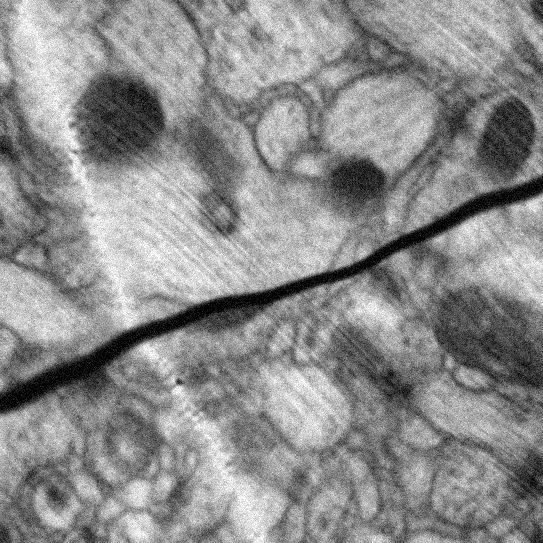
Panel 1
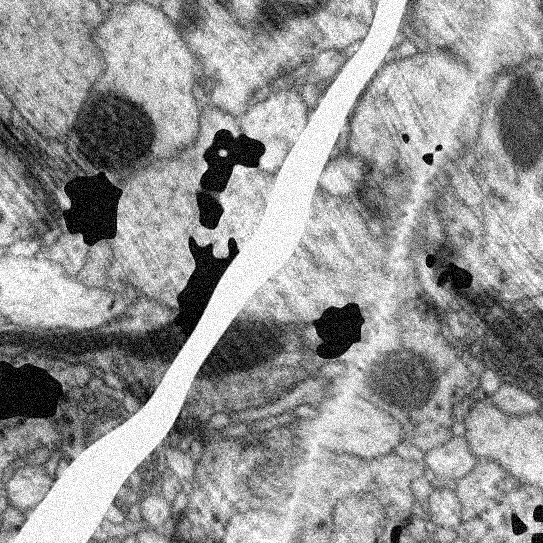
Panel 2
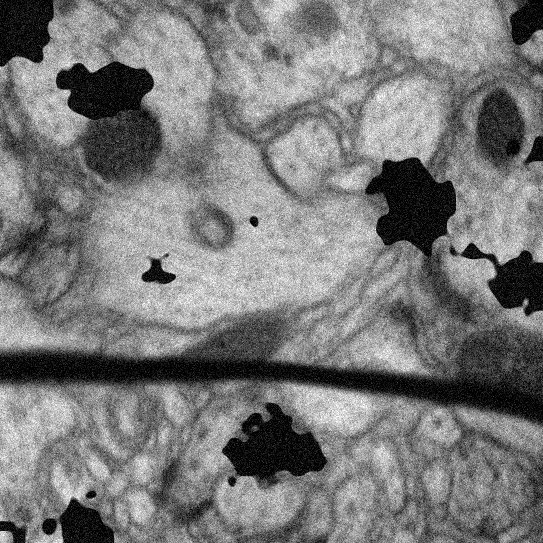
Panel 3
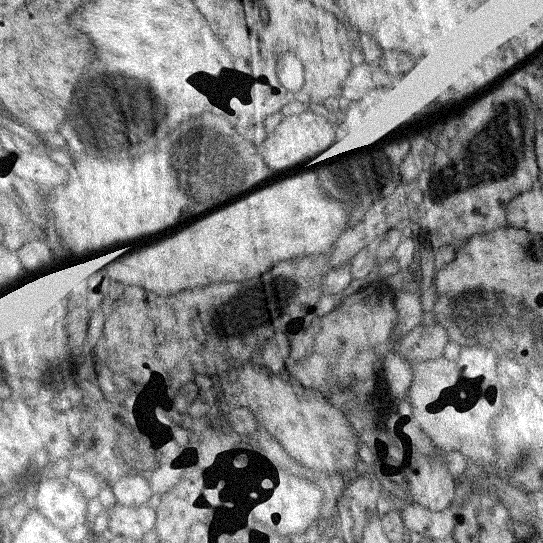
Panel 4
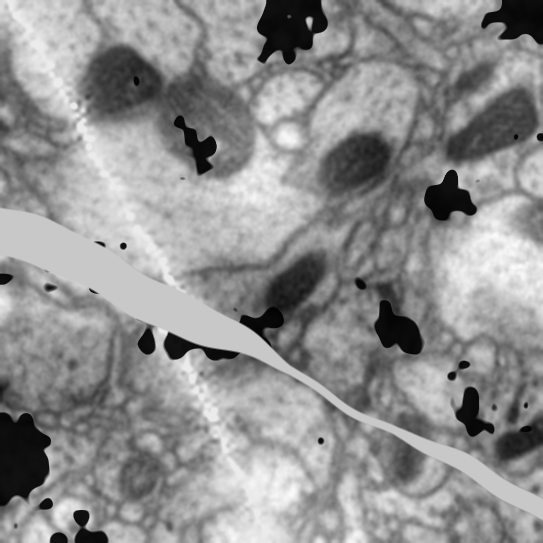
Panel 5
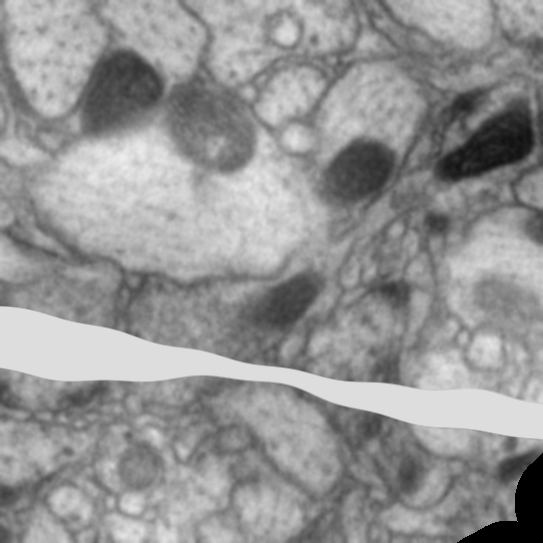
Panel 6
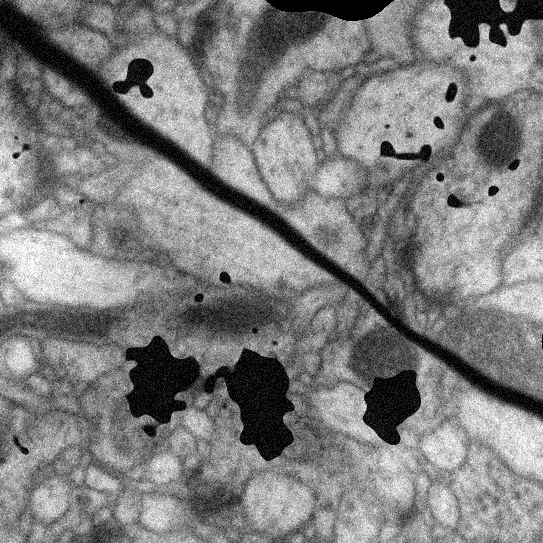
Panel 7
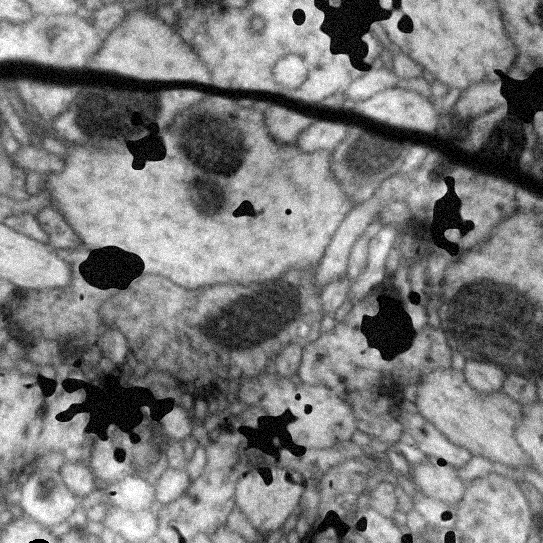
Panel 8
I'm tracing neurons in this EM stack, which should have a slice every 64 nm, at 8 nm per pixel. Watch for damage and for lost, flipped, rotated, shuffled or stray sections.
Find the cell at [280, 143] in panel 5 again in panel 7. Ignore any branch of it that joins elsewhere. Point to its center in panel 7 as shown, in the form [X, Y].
[338, 179]

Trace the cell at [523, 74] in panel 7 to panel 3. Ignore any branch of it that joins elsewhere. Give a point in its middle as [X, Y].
[454, 28]

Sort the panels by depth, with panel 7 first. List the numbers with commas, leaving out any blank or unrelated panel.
7, 2, 3, 1, 8, 4, 6, 5

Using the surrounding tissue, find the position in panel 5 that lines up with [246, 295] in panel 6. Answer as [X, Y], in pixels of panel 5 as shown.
[245, 284]

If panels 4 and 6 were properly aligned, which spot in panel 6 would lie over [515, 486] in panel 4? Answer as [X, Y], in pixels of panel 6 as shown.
[509, 482]

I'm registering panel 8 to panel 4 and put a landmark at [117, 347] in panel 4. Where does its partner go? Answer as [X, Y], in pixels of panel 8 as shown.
[142, 330]

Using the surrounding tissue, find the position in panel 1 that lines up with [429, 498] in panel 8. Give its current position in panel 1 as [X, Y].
[408, 485]

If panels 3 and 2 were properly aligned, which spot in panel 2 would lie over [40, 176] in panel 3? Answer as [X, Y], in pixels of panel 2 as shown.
[33, 170]

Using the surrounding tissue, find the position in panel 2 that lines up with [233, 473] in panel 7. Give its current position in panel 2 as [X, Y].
[214, 519]

